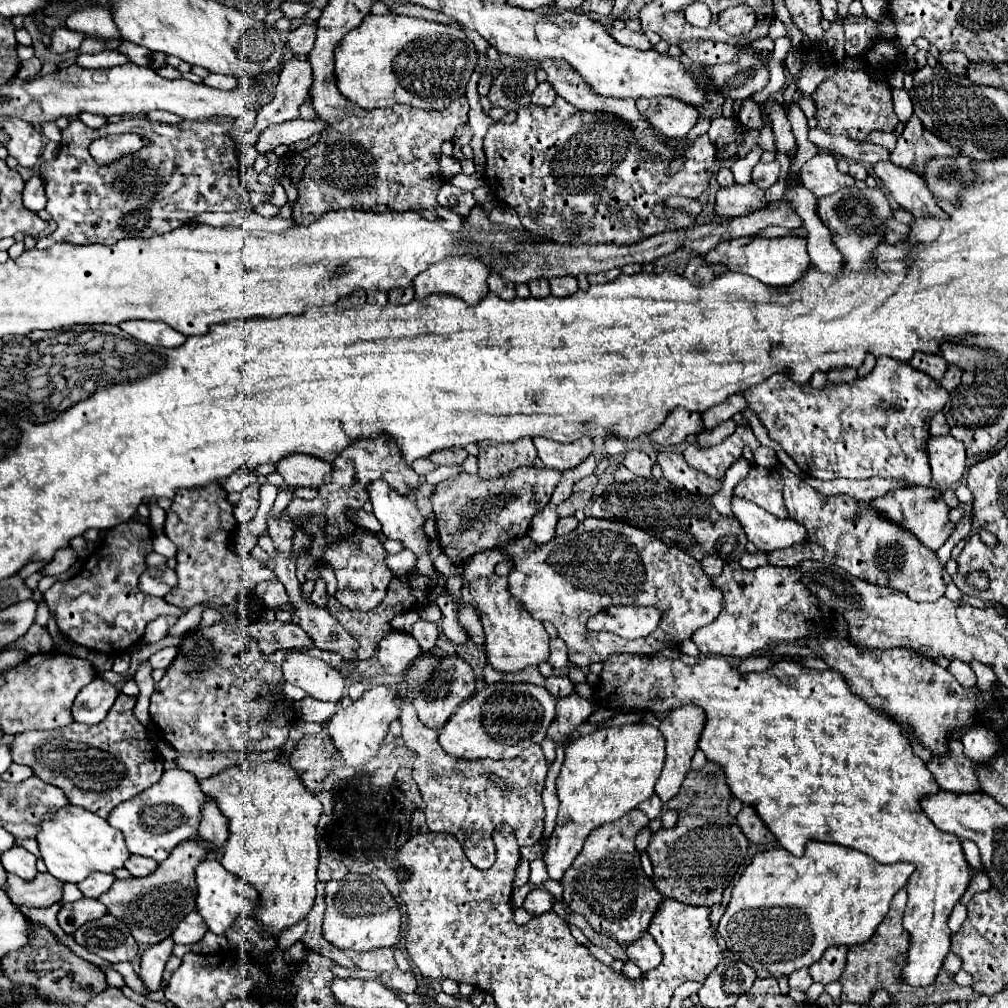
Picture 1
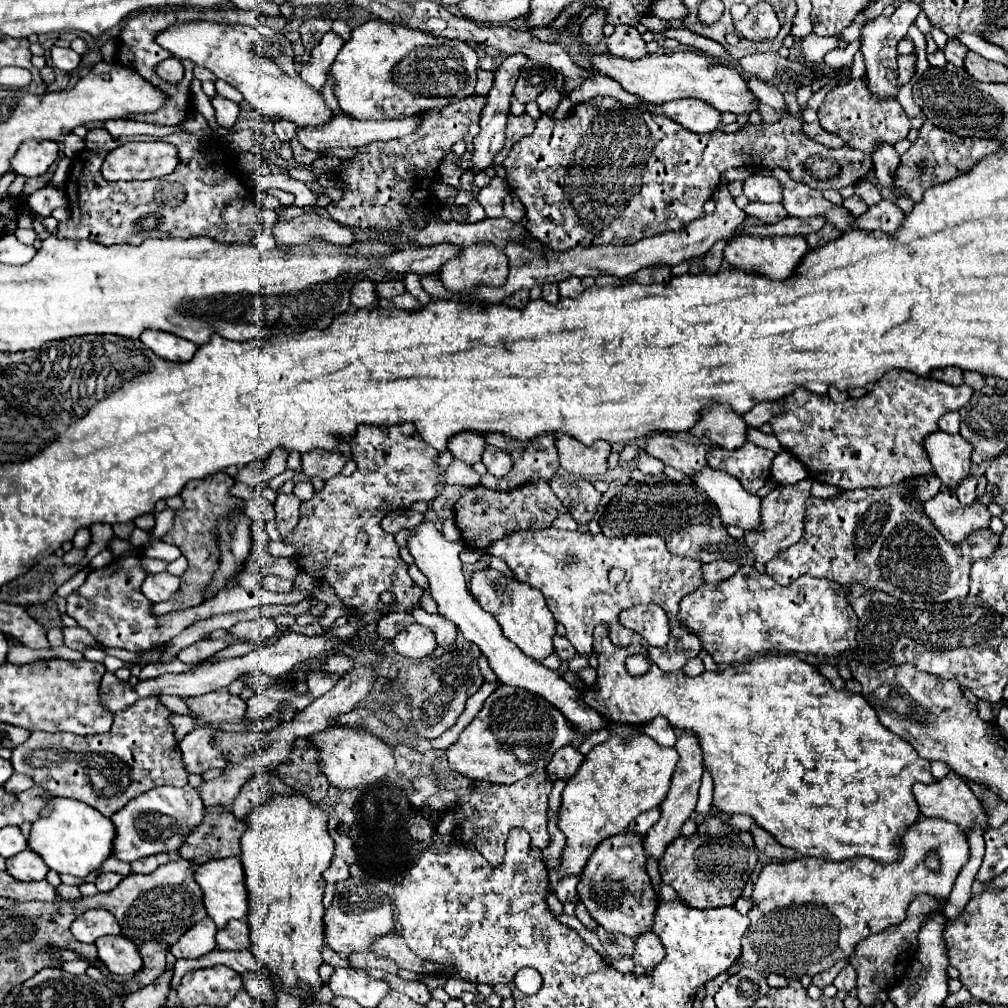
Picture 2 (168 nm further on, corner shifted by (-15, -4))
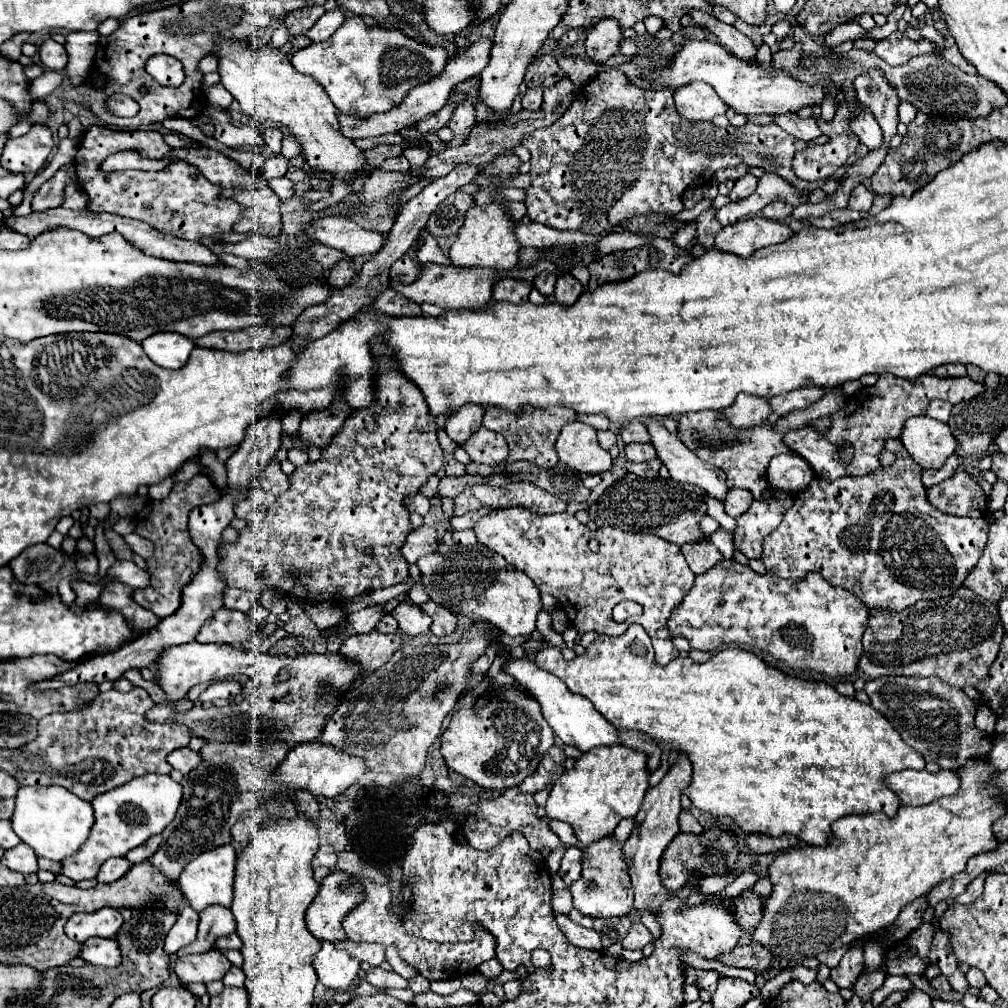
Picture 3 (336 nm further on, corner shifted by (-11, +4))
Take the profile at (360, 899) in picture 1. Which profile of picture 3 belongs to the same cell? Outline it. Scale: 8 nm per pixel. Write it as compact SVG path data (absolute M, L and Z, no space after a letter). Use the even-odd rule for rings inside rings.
M342 870L328 874L322 880L316 898L312 900L312 904L306 910L306 928L310 930L310 934L318 940L330 940L330 942L344 940L346 934L342 928L342 920L354 906L360 904L360 900L362 900L360 892L362 892L362 884L352 874L346 874Z

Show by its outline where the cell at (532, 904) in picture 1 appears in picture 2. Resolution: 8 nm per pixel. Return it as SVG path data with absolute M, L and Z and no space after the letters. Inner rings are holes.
M566 876L562 878L556 888L554 888L554 894L556 898L566 904L566 902L574 902L576 900L576 884L578 884L578 876Z

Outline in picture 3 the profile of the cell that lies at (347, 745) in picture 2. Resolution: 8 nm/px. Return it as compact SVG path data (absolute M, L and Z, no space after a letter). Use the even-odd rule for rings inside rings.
M306 742L288 752L286 760L276 768L272 780L282 784L284 788L308 790L312 796L334 798L342 794L348 786L352 786L366 772L364 760L350 756L346 752L336 752L332 746L322 746L320 742Z

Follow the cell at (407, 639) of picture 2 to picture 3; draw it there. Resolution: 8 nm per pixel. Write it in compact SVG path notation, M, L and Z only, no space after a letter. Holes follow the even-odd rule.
M400 602L394 610L392 616L398 620L400 632L408 634L408 636L418 636L418 634L426 634L430 632L430 616L422 612L420 606L414 606L410 602Z

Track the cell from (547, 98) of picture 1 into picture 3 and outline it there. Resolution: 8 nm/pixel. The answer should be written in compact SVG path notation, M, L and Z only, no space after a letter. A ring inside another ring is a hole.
M528 88L522 98L524 110L538 110L542 106L542 88Z

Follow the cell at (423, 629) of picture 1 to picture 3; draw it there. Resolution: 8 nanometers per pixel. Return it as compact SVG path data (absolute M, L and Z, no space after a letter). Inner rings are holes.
M434 602L422 604L422 610L428 616L432 616L430 632L434 636L446 636L446 634L452 634L454 632L454 628L456 628L456 616L450 610L446 610L446 608L442 608L442 606L434 604Z

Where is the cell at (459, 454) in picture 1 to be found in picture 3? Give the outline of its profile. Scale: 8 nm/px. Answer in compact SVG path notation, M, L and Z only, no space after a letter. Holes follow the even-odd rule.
M464 404L460 412L452 412L446 424L446 434L460 444L468 440L482 426L482 416L484 416L484 408L476 408L474 404Z

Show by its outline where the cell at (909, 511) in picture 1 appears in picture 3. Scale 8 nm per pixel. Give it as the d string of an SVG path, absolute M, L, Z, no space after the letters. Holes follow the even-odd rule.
M958 470L948 480L928 490L928 500L934 508L952 516L980 518L986 510L986 494L980 484L964 470Z

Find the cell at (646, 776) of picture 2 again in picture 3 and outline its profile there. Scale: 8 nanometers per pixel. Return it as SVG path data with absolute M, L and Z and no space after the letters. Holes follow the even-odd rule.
M600 746L592 748L590 752L582 754L572 770L566 770L556 782L554 788L548 792L548 802L546 802L546 814L548 818L562 820L572 826L578 842L582 846L588 846L596 840L602 840L608 836L622 818L632 818L642 806L642 800L648 790L648 778L650 772L646 770L646 756L642 752L630 750L626 746Z

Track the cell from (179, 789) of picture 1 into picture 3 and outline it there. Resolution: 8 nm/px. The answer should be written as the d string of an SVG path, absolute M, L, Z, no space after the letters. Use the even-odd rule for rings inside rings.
M148 774L130 780L128 784L114 788L112 792L104 792L104 796L96 796L96 800L92 800L94 826L90 830L90 836L84 842L84 846L80 846L80 852L76 852L76 856L68 856L68 860L60 862L62 864L60 874L76 882L96 878L100 866L108 858L126 856L128 850L140 846L150 836L162 834L162 830L174 820L180 800L182 800L182 786L166 774Z

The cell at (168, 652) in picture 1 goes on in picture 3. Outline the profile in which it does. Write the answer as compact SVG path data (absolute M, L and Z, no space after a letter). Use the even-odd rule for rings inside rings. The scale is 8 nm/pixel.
M218 608L210 620L204 622L196 640L198 642L220 642L220 644L236 644L248 642L252 634L252 622L248 614L240 610Z

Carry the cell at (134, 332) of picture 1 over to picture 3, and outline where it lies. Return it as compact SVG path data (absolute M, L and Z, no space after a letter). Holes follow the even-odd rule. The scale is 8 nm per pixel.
M158 332L156 336L150 336L142 342L148 358L166 370L182 368L188 362L194 346L196 344L190 338L172 332Z

